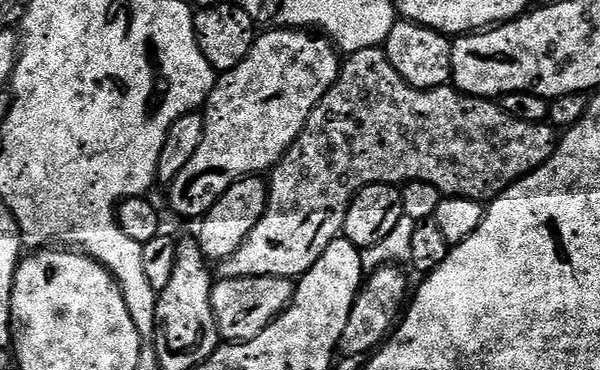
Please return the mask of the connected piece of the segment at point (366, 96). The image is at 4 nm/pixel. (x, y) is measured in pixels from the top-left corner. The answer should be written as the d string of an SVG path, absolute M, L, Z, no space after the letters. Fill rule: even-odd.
M383 47L358 50L351 53L341 63L340 77L336 79L334 86L330 86L330 90L322 98L322 102L318 102L318 106L310 114L300 137L294 144L289 146L287 154L276 163L276 167L271 169L270 177L272 176L272 180L267 181L268 205L266 210L262 214L258 226L254 226L254 230L246 238L244 245L230 258L219 261L219 279L233 280L239 276L277 276L278 278L292 280L293 278L305 276L314 266L314 262L318 262L318 258L322 258L326 246L330 246L330 242L334 242L343 233L346 214L350 210L352 200L367 184L403 186L409 184L412 180L417 180L418 182L430 182L430 186L434 186L444 196L461 196L471 200L491 202L496 197L503 196L504 191L519 182L523 176L528 176L534 170L541 168L554 154L557 143L558 132L557 129L552 127L551 123L531 124L530 122L522 122L522 118L514 118L514 114L506 114L504 107L497 103L495 99L483 96L468 96L466 93L458 91L455 86L429 88L427 90L413 88L411 84L403 80L398 74L398 70L394 70L394 66Z

